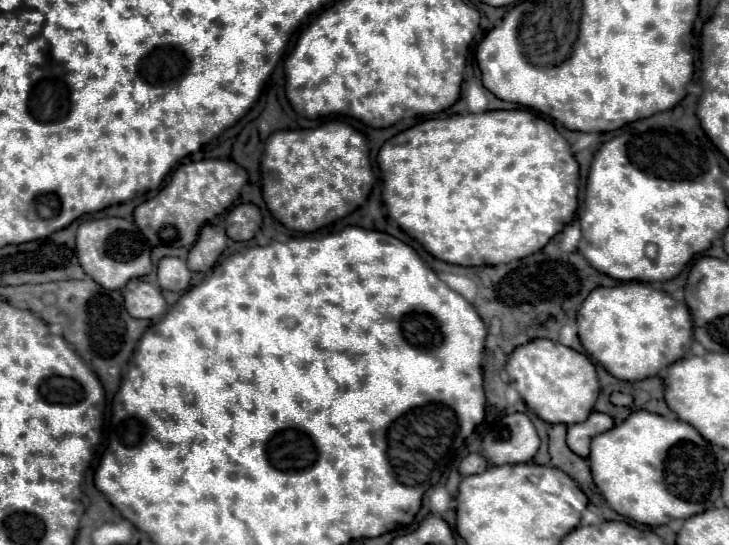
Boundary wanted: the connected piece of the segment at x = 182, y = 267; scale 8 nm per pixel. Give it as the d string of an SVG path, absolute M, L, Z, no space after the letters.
M162 258L158 262L158 286L162 290L182 292L190 284L190 270L180 258Z

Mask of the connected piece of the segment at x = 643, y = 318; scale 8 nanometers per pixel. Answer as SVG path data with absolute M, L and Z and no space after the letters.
M640 282L596 288L578 310L578 336L586 352L620 380L644 380L686 356L692 344L692 316L686 304Z

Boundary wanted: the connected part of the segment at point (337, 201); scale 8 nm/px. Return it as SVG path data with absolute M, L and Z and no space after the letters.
M326 122L316 130L280 130L266 140L260 162L262 196L286 228L314 232L360 208L374 184L364 134L346 122Z

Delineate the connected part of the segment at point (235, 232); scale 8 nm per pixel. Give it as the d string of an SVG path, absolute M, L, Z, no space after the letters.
M238 204L226 216L226 234L232 240L252 240L262 226L262 214L254 204Z

